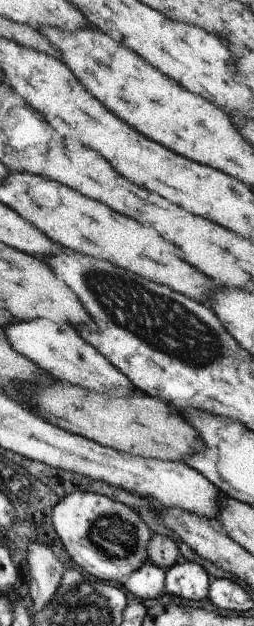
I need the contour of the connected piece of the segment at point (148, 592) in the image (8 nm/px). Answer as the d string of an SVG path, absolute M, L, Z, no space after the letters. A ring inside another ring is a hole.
M152 563L145 564L123 584L124 588L139 601L157 599L165 591L165 572Z

